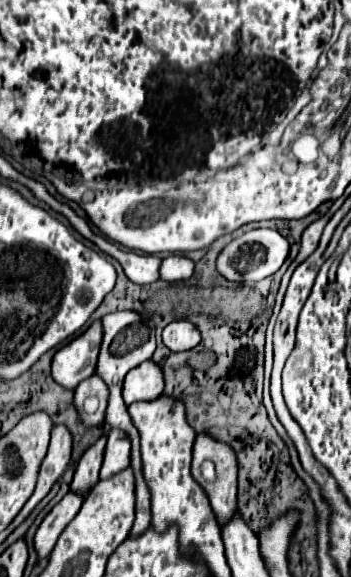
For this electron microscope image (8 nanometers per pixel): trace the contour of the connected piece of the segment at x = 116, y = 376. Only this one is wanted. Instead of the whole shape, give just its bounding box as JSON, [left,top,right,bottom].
[97,311,157,397]

